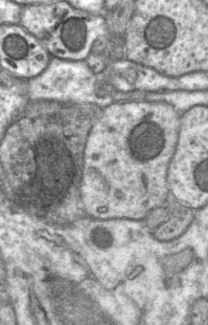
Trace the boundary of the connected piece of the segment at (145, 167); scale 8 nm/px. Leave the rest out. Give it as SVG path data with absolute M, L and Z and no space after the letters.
M113 102L103 108L88 134L84 149L80 196L88 217L144 220L152 209L168 199L167 171L178 142L180 118L181 113L166 102Z

